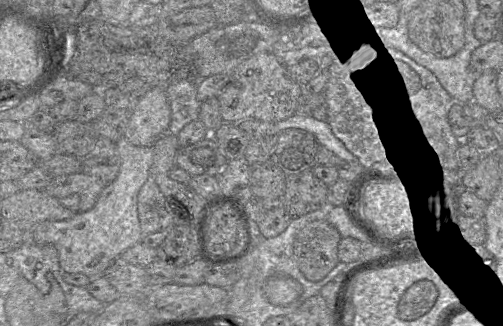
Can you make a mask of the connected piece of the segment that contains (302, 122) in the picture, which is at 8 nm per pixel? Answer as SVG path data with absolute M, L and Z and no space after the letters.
M294 114L291 117L275 124L277 135L288 128L298 128L312 133L320 143L332 151L338 158L346 161L356 161L356 157L333 134L327 121L321 121L312 115Z

